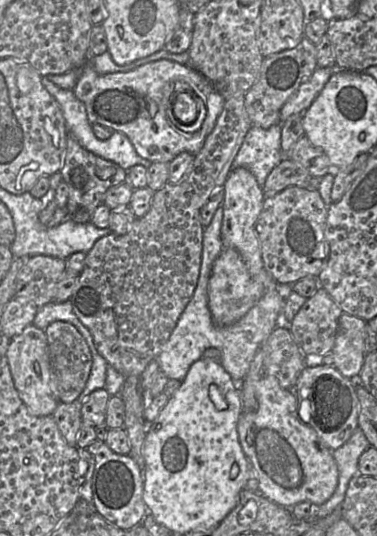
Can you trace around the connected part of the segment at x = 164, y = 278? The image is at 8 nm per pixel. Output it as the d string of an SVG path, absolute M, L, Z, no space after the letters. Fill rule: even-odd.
M245 96L225 100L214 129L195 155L192 168L186 177L178 183L167 182L154 192L149 211L143 217L137 218L126 234L111 232L98 239L87 253L84 269L79 274L75 292L70 299L73 310L90 330L95 346L105 360L125 378L140 378L137 391L141 393L144 411L146 405L141 388L141 375L162 351L197 286L204 233L201 209L215 190L223 188L244 138L252 126L245 108Z

